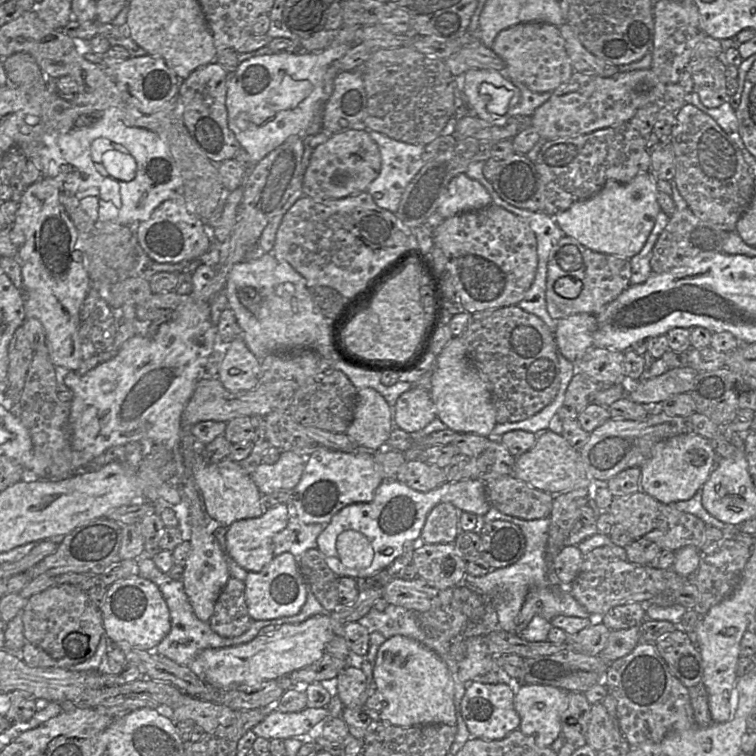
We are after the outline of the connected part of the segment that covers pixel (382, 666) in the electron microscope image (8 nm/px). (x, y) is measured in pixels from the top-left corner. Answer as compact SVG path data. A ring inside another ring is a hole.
M396 635L381 645L373 679L383 696L380 719L399 727L445 724L456 726L454 685L444 661L421 643Z

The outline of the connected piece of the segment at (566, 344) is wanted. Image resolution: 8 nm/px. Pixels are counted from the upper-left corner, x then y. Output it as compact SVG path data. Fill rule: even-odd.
M579 313L557 320L554 339L559 354L574 362L588 349L595 347L593 334L597 329L595 315Z

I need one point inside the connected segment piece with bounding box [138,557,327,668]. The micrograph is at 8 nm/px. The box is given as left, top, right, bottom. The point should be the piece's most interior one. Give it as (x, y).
(188, 636)

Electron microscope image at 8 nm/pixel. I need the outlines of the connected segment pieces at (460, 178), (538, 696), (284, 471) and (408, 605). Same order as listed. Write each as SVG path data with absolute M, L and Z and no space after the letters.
M465 173L458 174L448 184L446 195L437 208L443 218L479 210L492 204L486 189Z
M523 684L514 696L514 707L520 716L519 730L526 736L532 738L539 747L550 747L557 739L561 731L561 714L568 702L569 691L549 685Z
M283 451L274 464L260 464L251 478L262 495L280 490L292 490L299 483L306 464L306 457Z
M418 577L413 580L392 578L382 589L383 598L388 604L401 606L416 613L448 603L453 592L453 588L440 590Z

